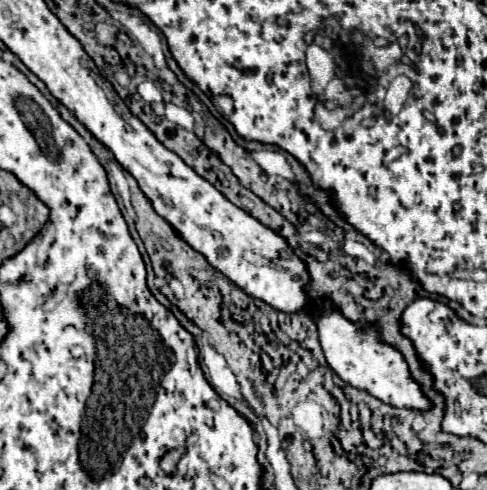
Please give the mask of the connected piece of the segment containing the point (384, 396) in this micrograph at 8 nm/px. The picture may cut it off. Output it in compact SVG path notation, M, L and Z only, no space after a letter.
M324 302L324 314L316 318L318 320L318 332L320 332L320 344L324 350L324 356L330 364L330 368L348 384L354 388L366 390L372 396L380 398L386 404L400 406L400 408L414 408L414 410L426 410L430 408L430 402L420 394L420 386L412 382L408 366L398 350L392 346L380 342L376 328L360 328L352 322L348 322L340 312L332 310L328 302Z

